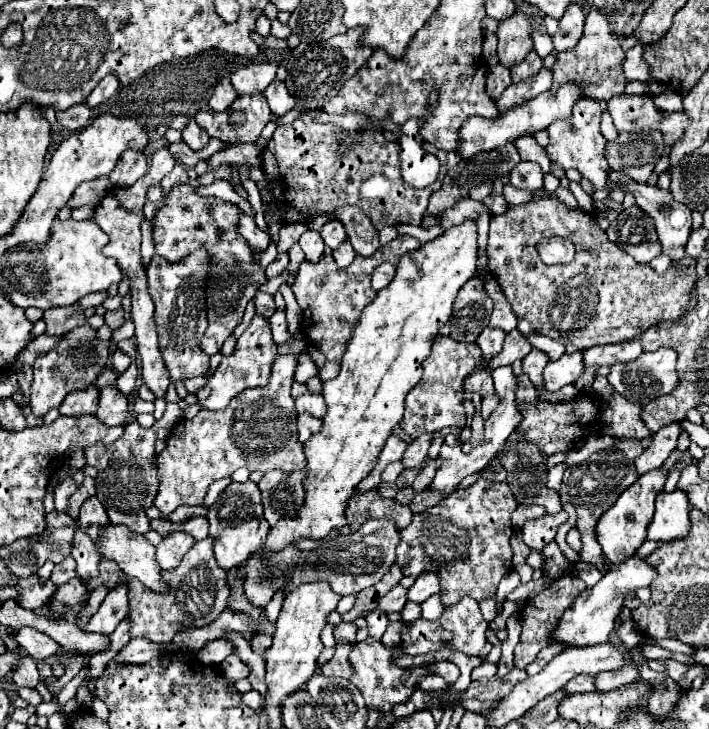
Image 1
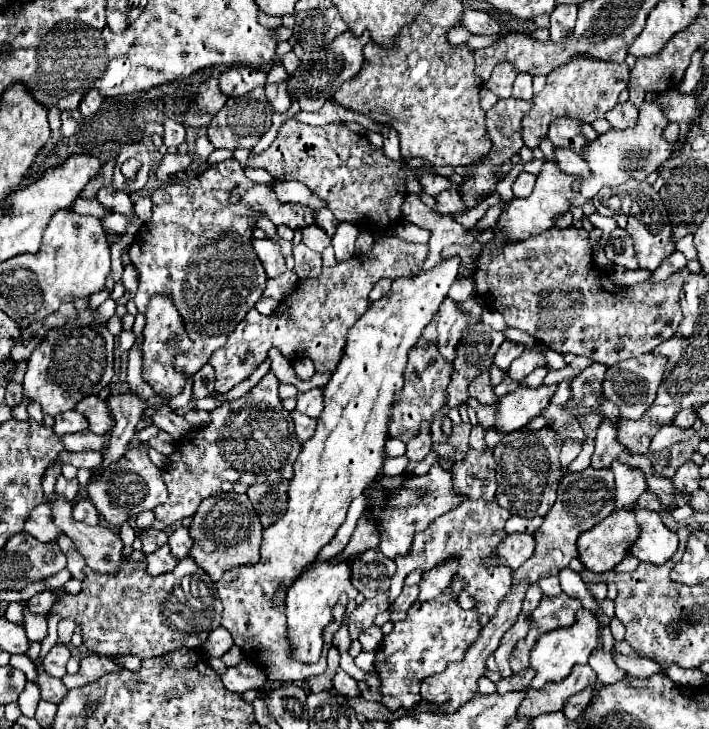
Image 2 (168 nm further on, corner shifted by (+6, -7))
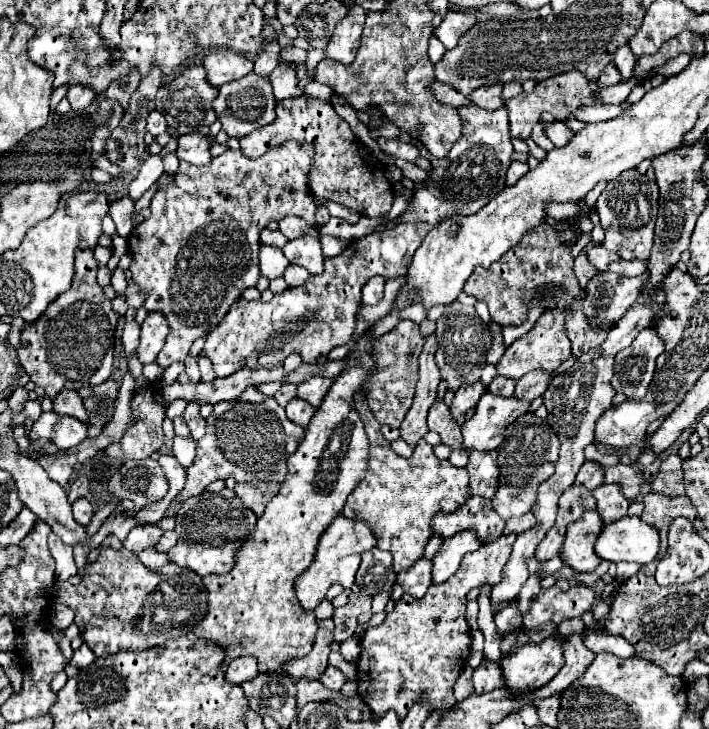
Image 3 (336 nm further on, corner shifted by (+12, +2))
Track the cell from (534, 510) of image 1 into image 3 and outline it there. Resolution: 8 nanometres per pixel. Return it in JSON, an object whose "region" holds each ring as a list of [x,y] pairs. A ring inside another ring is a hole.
{"region":[[[528,512],[528,514],[524,514],[524,516],[510,518],[510,520],[506,522],[506,526],[504,526],[504,534],[512,534],[512,532],[520,534],[520,532],[532,528],[534,524],[536,524],[536,518],[532,516],[532,512]]]}

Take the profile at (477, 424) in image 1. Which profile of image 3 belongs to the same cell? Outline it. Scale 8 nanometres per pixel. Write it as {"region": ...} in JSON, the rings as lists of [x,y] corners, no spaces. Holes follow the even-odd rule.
{"region":[[[436,400],[428,412],[428,424],[432,432],[438,432],[442,438],[442,444],[450,446],[450,450],[462,448],[462,432],[458,422],[452,418],[450,410],[442,400]]]}

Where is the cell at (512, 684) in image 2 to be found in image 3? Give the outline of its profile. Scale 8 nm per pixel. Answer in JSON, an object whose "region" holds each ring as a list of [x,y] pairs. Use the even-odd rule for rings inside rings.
{"region":[[[482,662],[474,670],[474,690],[476,694],[492,692],[496,688],[504,686],[504,674],[500,668],[500,662]]]}

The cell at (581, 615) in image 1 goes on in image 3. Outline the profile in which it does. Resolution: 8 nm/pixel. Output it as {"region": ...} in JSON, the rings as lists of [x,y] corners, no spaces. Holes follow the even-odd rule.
{"region":[[[556,634],[540,644],[526,644],[508,658],[504,656],[500,664],[504,668],[506,686],[512,688],[512,692],[544,686],[564,666],[564,642],[566,636]]]}

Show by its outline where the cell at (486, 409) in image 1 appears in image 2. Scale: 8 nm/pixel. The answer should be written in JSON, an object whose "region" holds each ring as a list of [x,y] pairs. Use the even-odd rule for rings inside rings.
{"region":[[[480,425],[472,427],[468,445],[470,449],[462,463],[452,467],[454,491],[468,499],[492,501],[498,487],[494,457],[492,449],[488,449],[484,443],[484,429]]]}

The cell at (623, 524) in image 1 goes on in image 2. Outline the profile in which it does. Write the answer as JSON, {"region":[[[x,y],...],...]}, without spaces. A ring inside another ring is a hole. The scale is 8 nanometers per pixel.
{"region":[[[614,511],[602,519],[594,529],[588,529],[578,537],[578,557],[584,569],[594,573],[612,571],[624,557],[638,537],[638,525],[634,511]]]}

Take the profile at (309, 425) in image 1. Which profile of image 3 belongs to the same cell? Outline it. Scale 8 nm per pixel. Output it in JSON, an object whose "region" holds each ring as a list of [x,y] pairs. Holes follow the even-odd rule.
{"region":[[[292,398],[292,400],[288,402],[288,406],[286,406],[286,416],[288,416],[288,420],[300,424],[302,428],[308,426],[308,422],[310,422],[312,416],[314,416],[314,412],[316,412],[316,408],[312,408],[308,402],[304,402],[304,400],[300,400],[300,398]]]}

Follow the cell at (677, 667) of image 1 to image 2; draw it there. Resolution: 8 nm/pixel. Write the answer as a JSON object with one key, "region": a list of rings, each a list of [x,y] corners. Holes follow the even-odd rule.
{"region":[[[614,655],[614,663],[618,669],[624,669],[630,677],[652,677],[662,673],[662,669],[658,665],[654,665],[654,661],[644,659],[644,657],[626,657],[626,655]]]}

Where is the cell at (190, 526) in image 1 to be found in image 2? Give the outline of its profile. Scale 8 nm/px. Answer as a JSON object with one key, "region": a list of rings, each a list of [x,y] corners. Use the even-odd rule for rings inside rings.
{"region":[[[178,527],[178,529],[170,535],[168,545],[170,545],[170,553],[172,553],[176,559],[188,557],[188,551],[190,551],[190,547],[192,547],[192,539],[190,539],[190,535],[188,535],[188,529]]]}

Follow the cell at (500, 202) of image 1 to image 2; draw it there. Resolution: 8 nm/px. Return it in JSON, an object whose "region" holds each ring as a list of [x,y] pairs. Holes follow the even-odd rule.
{"region":[[[442,191],[442,193],[438,193],[438,197],[434,197],[434,199],[436,199],[434,211],[438,211],[440,215],[458,213],[458,211],[466,209],[462,197],[458,195],[458,191]]]}

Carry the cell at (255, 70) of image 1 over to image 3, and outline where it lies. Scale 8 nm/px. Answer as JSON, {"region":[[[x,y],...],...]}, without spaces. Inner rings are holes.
{"region":[[[216,50],[204,58],[204,68],[208,72],[208,82],[212,86],[220,88],[222,84],[234,82],[234,80],[250,74],[254,68],[254,60],[250,60],[242,54],[236,54],[236,52]]]}

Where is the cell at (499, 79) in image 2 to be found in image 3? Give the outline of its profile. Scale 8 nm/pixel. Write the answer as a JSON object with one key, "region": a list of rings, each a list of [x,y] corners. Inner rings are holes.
{"region":[[[496,82],[496,84],[490,84],[490,86],[482,86],[482,88],[476,88],[472,94],[470,94],[470,100],[476,104],[476,106],[482,106],[482,108],[488,108],[488,110],[496,110],[504,104],[502,100],[502,84]]]}

